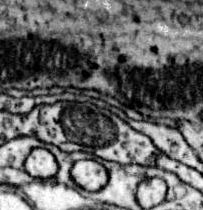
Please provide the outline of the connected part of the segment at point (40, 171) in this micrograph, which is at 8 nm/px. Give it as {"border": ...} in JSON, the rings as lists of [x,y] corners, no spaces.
{"border":[[[33,149],[25,159],[25,171],[35,179],[49,179],[57,173],[57,161],[47,149]]]}

